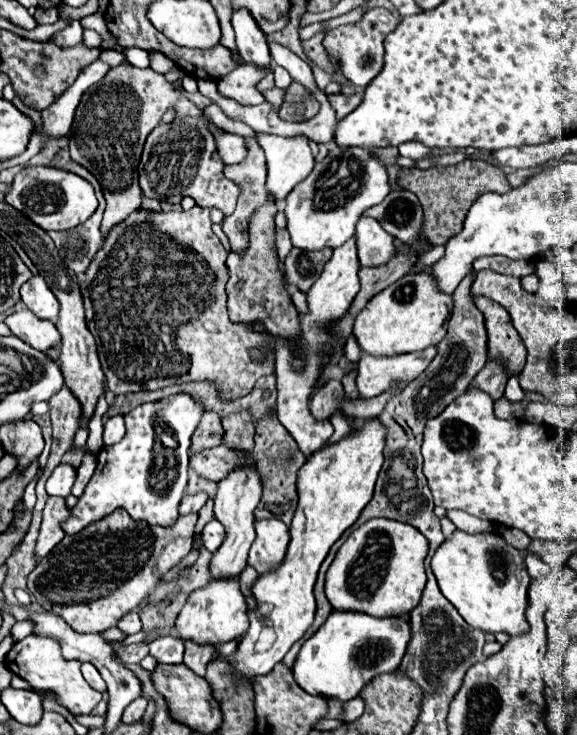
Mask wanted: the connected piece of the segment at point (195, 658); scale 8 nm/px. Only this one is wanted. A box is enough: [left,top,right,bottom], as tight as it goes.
[185,640,215,676]

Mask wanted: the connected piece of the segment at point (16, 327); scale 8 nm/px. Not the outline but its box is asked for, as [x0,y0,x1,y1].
[5,310,61,352]

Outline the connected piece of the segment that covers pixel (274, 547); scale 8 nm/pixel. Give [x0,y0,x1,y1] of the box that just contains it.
[249,520,289,574]

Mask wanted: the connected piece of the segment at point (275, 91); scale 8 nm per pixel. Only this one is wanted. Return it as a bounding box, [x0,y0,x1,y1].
[265,86,287,110]

